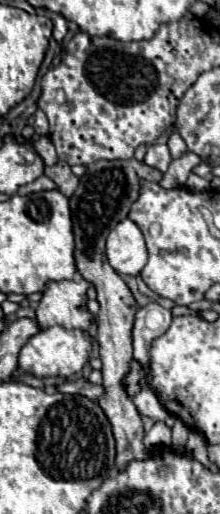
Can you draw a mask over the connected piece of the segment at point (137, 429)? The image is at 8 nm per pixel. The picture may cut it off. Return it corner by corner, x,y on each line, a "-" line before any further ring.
127,159
127,161
95,161
87,167
87,173
81,177
77,191
69,199
71,215
73,215
73,235
75,235
75,263
77,271
85,281
95,285
97,301
101,305
97,317
97,341
101,345
101,361
103,361
103,389
105,393
99,397
99,405
103,407
107,419
111,421
113,435
117,441
117,467
125,467
131,459
147,457
147,449
143,447
143,419
127,395
125,377
131,371
131,331
135,321
137,301
121,275
109,265
105,255
105,239
121,219
127,217
131,203
137,199
139,179
161,181
163,173
155,167
147,167
143,161

